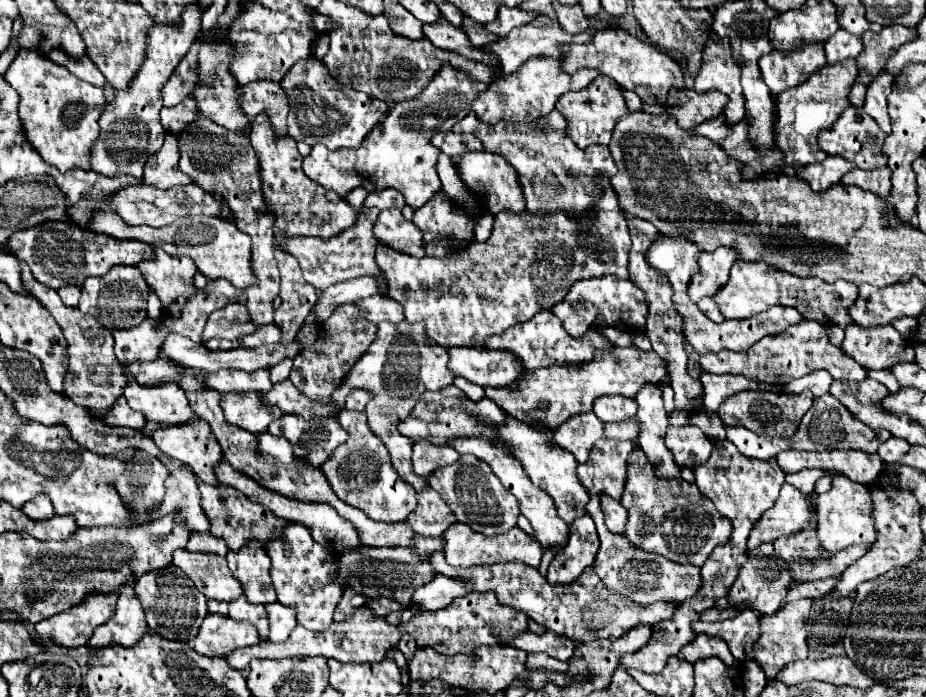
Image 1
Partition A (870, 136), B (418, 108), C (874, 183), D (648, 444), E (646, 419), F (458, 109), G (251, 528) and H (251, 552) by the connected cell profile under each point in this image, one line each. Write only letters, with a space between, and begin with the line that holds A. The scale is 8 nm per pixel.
A
B F
C
D E
G
H

